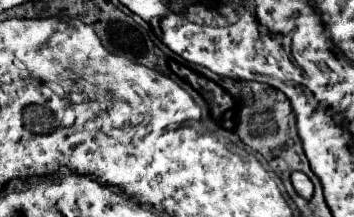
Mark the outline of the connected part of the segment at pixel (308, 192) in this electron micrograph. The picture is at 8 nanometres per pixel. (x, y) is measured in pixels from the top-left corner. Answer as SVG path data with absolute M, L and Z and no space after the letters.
M294 171L294 173L290 175L290 181L292 181L292 185L294 185L294 189L296 189L296 193L298 193L300 197L304 197L306 201L310 201L310 199L312 199L314 187L312 187L310 179L308 179L302 171Z

